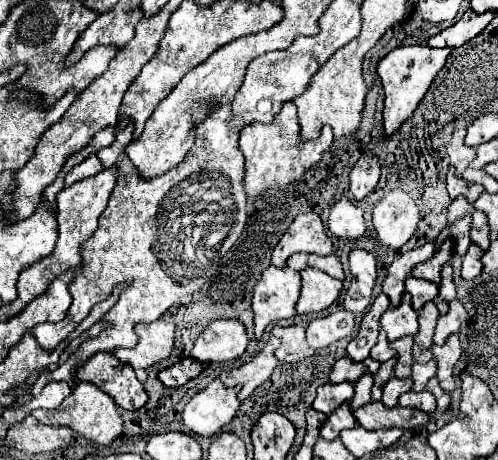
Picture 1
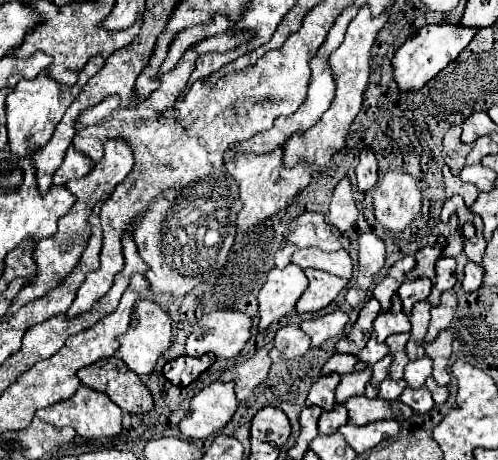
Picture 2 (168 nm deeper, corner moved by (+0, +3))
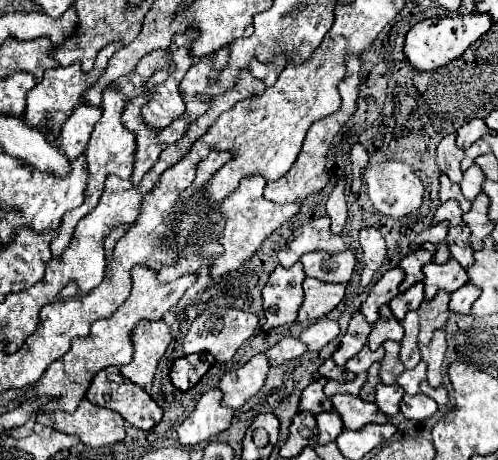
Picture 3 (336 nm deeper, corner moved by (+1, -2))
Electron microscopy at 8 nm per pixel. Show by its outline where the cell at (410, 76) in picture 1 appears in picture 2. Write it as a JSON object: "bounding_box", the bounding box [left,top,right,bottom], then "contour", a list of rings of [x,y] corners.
{"bounding_box":[393,22,479,90],"contour":[[[441,22],[441,24],[427,24],[417,34],[409,36],[405,44],[395,52],[393,56],[393,76],[401,90],[413,90],[423,88],[441,68],[445,68],[449,62],[453,62],[461,50],[471,42],[471,38],[477,34],[479,28],[467,28],[461,24]]]}

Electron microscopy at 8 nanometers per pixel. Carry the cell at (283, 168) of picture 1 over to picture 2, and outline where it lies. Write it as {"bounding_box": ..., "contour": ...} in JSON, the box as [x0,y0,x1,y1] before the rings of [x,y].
{"bounding_box":[225,150,313,232],"contour":[[[275,150],[275,154],[239,154],[235,162],[231,162],[231,156],[225,158],[227,174],[231,174],[239,184],[239,200],[243,202],[243,208],[237,214],[237,232],[247,232],[273,214],[285,210],[285,206],[289,206],[293,198],[309,184],[313,170],[307,170],[307,166],[285,170],[281,168],[281,156],[283,150]]]}

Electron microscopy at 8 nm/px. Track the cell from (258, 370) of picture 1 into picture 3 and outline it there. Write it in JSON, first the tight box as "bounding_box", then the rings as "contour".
{"bounding_box":[218,353,268,409],"contour":[[[258,353],[244,367],[226,373],[218,383],[218,389],[224,393],[222,405],[228,405],[232,409],[242,407],[262,389],[268,369],[268,357],[264,353]]]}

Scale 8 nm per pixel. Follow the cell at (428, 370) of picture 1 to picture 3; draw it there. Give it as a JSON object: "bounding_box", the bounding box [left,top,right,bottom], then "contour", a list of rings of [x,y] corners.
{"bounding_box":[396,361,426,395],"contour":[[[420,361],[414,369],[404,371],[398,379],[396,385],[400,385],[408,395],[416,395],[420,391],[420,383],[426,379],[426,363]]]}

